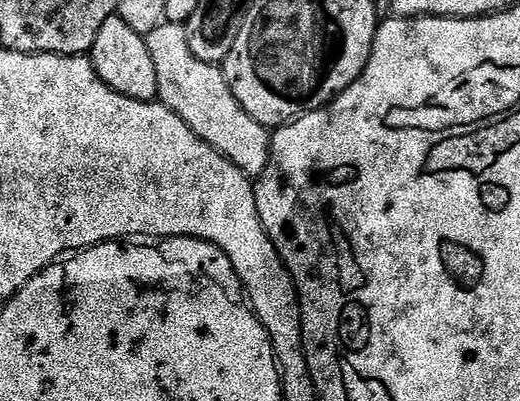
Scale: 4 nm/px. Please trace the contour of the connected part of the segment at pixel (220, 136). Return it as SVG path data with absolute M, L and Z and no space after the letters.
M168 22L161 24L151 34L145 37L147 50L151 50L151 58L155 62L155 78L157 79L157 100L165 107L172 110L176 116L183 118L187 126L203 142L207 142L219 154L226 156L239 170L243 170L245 175L250 178L256 178L263 174L263 170L269 161L269 142L271 139L270 129L265 125L255 122L243 106L231 94L231 86L225 80L224 71L218 65L199 62L195 54L191 54L191 46L187 46L187 34L184 24L170 24Z

